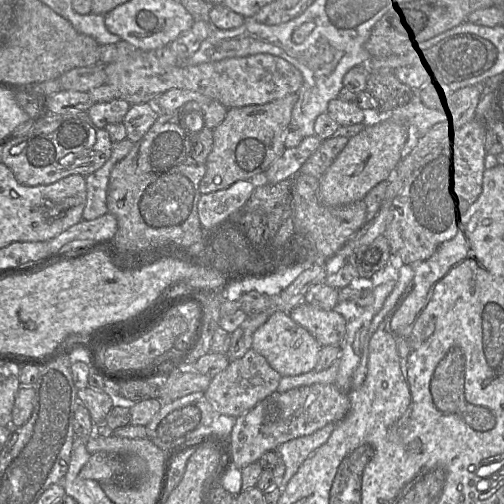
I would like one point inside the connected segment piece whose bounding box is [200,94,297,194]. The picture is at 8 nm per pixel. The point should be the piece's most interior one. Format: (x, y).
(250, 139)

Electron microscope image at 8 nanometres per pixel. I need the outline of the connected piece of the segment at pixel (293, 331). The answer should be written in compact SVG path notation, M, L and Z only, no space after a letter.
M277 311L253 333L252 349L262 355L282 377L286 377L313 371L318 362L321 345L287 313Z

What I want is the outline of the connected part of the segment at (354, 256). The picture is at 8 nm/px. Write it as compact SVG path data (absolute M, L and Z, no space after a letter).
M379 236L372 243L361 246L352 253L347 263L356 270L358 278L368 279L384 268L390 257L388 240L385 236Z

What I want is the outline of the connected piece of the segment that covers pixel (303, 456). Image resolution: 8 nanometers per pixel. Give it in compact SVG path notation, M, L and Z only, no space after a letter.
M329 423L313 434L292 439L277 448L277 453L285 464L281 488L286 487L302 463L327 442L336 425L337 423Z

